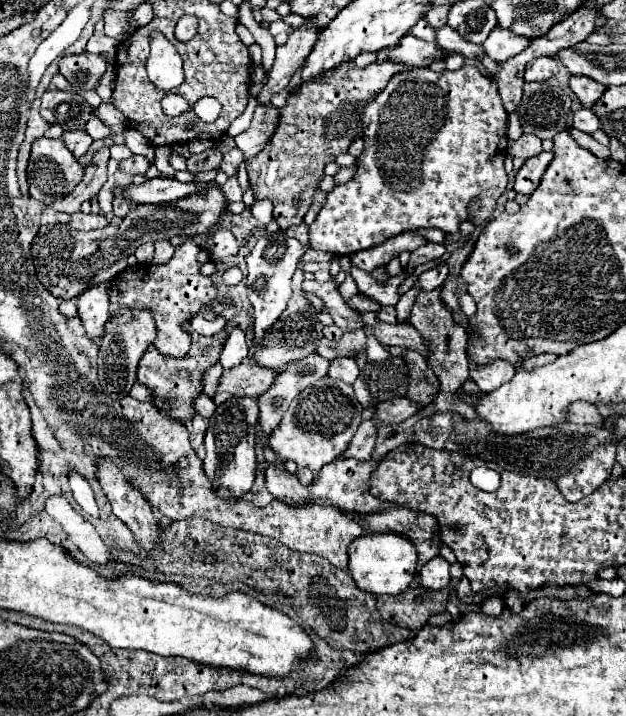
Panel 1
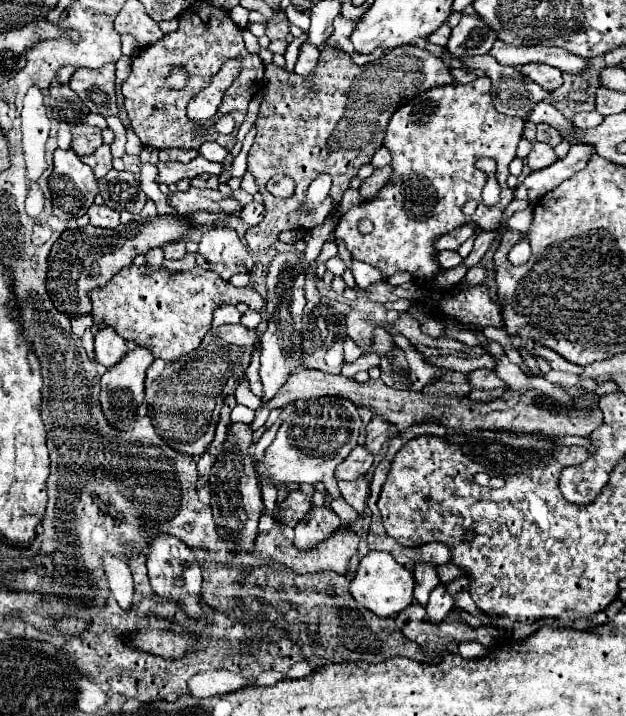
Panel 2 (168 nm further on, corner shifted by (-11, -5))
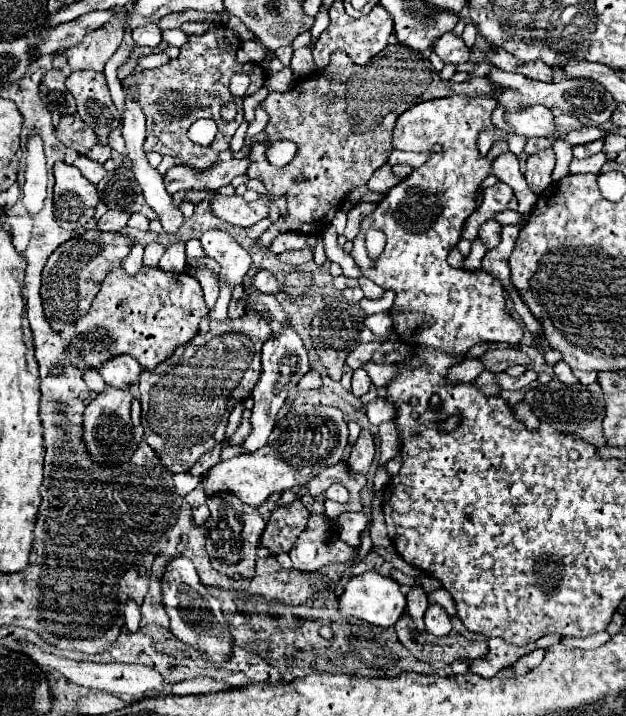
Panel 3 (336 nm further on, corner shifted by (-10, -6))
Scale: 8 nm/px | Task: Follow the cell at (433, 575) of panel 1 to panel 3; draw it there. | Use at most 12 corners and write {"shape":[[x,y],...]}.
{"shape":[[441,605],[425,613],[427,633],[445,637],[453,629]]}

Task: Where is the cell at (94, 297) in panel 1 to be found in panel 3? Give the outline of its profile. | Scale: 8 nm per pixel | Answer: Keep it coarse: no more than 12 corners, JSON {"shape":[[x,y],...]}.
{"shape":[[119,355],[99,373],[111,387],[135,385],[143,367]]}

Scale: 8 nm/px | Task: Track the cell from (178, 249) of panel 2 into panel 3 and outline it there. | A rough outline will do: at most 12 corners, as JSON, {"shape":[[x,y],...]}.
{"shape":[[185,243],[167,247],[159,267],[183,273],[187,265]]}

